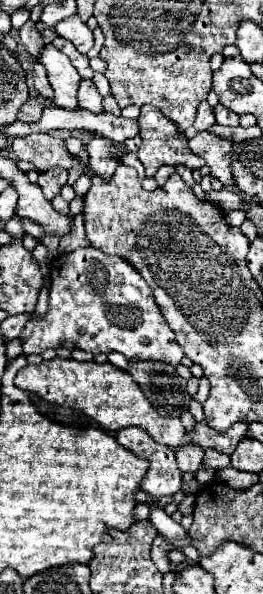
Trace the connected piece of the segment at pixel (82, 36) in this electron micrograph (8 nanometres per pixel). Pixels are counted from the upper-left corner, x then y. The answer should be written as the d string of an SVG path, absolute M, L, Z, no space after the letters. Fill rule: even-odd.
M68 17L66 21L60 21L56 25L56 33L68 41L72 41L76 45L76 49L80 53L88 53L90 47L94 45L94 35L92 35L92 29L78 17Z

